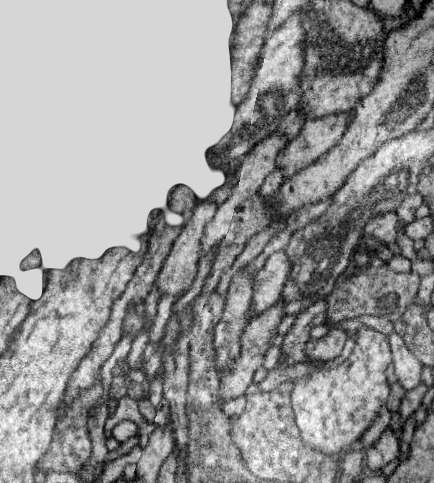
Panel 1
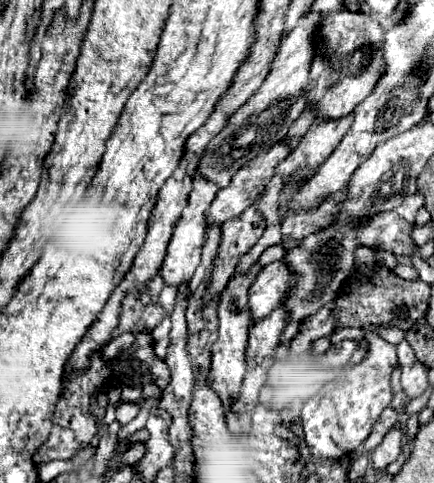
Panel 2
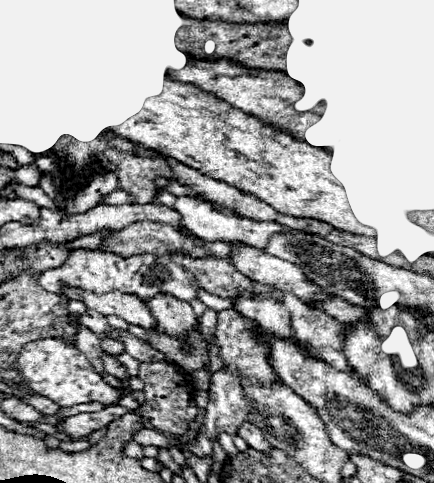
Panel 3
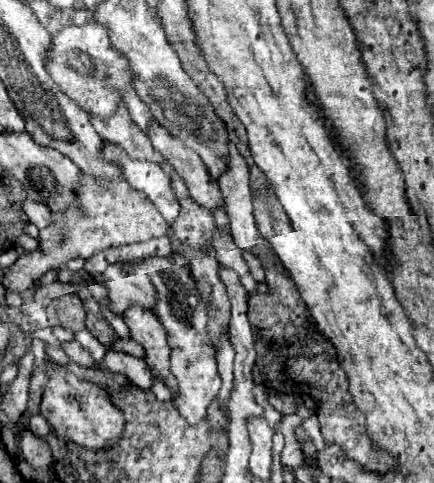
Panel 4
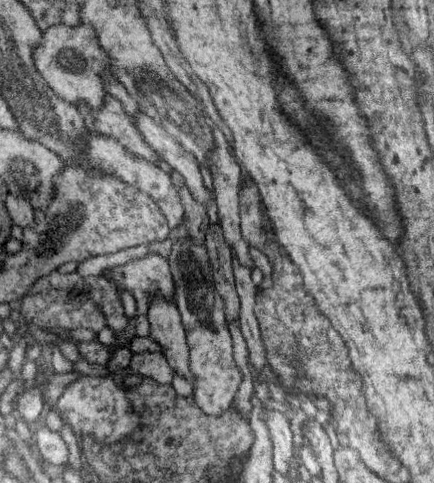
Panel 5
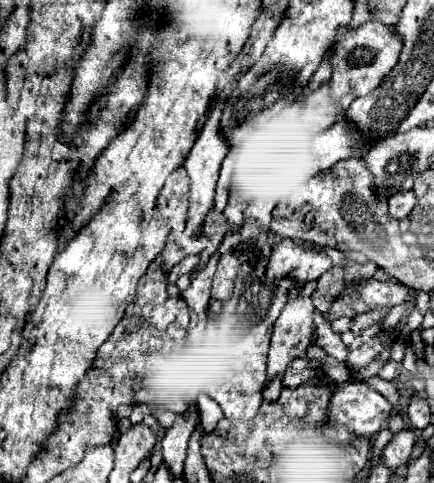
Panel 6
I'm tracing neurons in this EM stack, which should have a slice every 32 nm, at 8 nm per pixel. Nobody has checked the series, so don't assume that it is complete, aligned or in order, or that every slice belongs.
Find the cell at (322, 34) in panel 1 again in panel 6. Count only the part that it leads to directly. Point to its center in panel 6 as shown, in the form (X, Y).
(361, 59)

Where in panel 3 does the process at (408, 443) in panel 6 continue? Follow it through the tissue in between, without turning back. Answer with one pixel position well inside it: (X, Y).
(18, 409)

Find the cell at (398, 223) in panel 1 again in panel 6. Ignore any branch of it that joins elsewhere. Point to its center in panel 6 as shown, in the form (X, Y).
(342, 208)

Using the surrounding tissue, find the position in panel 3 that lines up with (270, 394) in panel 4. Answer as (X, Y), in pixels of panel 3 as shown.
(58, 196)

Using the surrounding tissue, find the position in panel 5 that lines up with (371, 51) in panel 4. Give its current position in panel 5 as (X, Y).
(353, 54)

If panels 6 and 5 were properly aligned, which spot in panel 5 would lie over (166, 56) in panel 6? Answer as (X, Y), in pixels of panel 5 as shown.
(251, 69)

